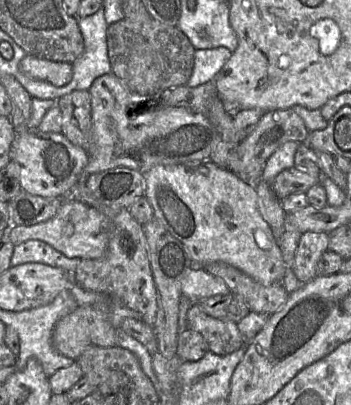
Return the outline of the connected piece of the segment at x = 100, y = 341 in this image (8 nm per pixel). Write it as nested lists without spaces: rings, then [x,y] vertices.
[[[83,305],[60,319],[52,335],[55,350],[76,360],[88,347],[115,347],[117,329],[104,308]]]

